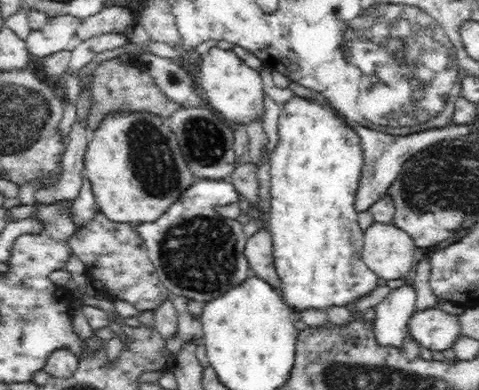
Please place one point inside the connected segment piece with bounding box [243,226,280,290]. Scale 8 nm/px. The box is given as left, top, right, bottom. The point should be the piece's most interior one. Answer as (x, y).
(258, 250)

